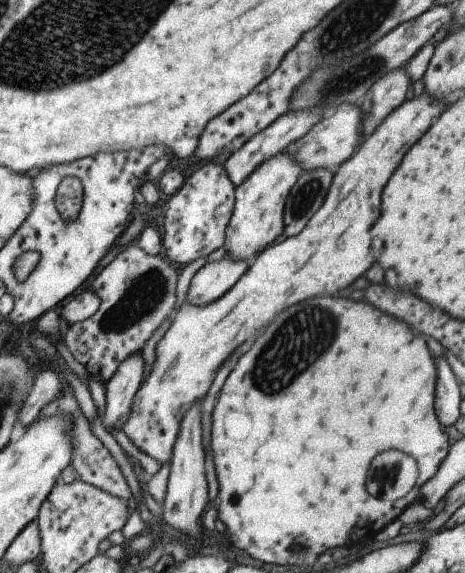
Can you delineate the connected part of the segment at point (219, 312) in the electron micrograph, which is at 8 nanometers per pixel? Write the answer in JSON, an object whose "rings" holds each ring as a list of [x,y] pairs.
{"rings":[[[429,92],[404,102],[395,109],[379,129],[367,137],[357,152],[336,170],[335,178],[316,217],[312,217],[307,228],[295,236],[286,237],[282,242],[266,248],[253,262],[238,284],[214,303],[205,306],[193,306],[184,300],[175,313],[172,325],[156,345],[156,357],[149,376],[143,381],[133,401],[133,408],[125,426],[121,429],[128,439],[143,453],[154,458],[160,464],[172,459],[176,442],[179,440],[186,414],[197,404],[203,402],[218,369],[228,361],[228,357],[244,345],[248,339],[256,339],[260,329],[270,325],[270,321],[284,309],[300,303],[312,295],[334,293],[346,289],[356,279],[360,279],[376,261],[378,255],[372,249],[372,227],[382,215],[382,193],[388,185],[394,171],[400,167],[404,155],[414,147],[426,131],[432,127],[432,119],[444,111],[444,103],[432,101]]]}

